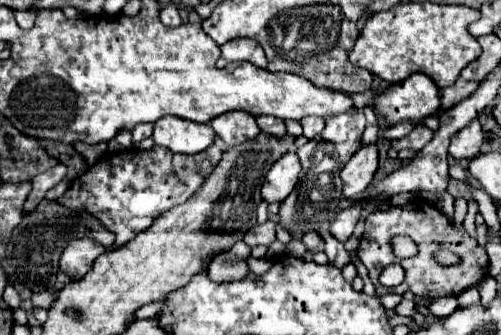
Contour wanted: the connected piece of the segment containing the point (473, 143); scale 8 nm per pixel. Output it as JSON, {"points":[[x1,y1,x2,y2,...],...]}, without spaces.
{"points":[[478,120,470,122,470,126,464,126,464,130,460,130,452,142,450,142,450,156,454,156,456,160,464,160,464,158,474,158,480,152,480,146,484,142,484,132]]}

